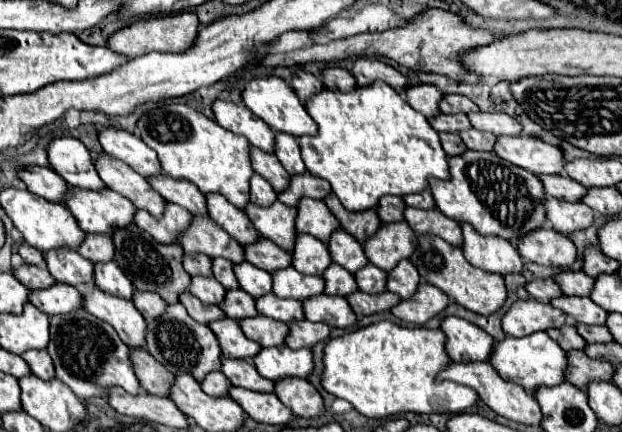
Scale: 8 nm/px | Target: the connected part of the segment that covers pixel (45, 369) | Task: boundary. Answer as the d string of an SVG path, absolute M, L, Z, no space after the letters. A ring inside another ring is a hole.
M33 349L31 353L23 353L21 357L29 363L33 375L41 377L43 381L51 381L51 379L55 379L55 365L53 365L53 361L51 361L51 357L49 357L47 351L39 353L39 351Z

